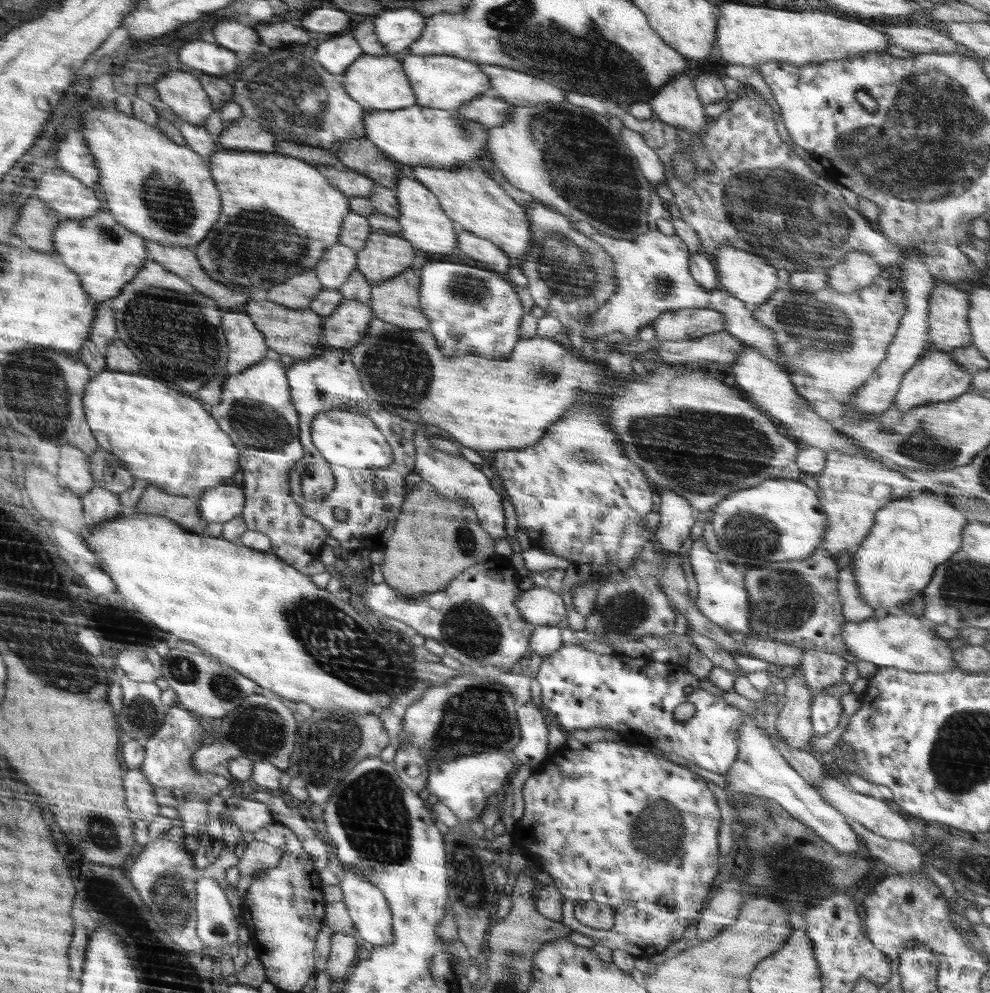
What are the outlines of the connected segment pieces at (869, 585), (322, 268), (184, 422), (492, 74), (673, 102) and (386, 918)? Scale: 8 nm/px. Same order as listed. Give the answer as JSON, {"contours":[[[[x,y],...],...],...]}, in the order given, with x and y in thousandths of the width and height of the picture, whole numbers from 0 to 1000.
{"contours":[[[[930,495],[921,502],[907,502],[887,514],[879,537],[873,542],[864,556],[859,555],[864,592],[873,608],[881,612],[891,612],[897,617],[904,616],[915,606],[929,601],[935,590],[941,585],[944,572],[959,564],[970,555],[972,536],[981,521],[976,516],[964,512],[956,506],[954,498]]],[[[339,246],[327,254],[316,272],[327,291],[341,291],[349,280],[361,272],[360,253],[353,248]]],[[[107,373],[95,379],[95,385],[91,385],[91,397],[87,397],[87,413],[91,413],[91,429],[95,429],[95,439],[99,437],[103,451],[119,459],[127,467],[127,473],[139,482],[148,483],[170,497],[199,503],[208,491],[235,486],[233,481],[243,472],[240,450],[200,403],[172,393],[143,377]]],[[[485,66],[496,82],[495,91],[491,95],[502,97],[521,108],[572,103],[572,92],[568,88],[543,81],[535,75],[527,75],[523,70],[513,70],[509,66]]],[[[693,76],[681,79],[674,87],[665,91],[656,104],[663,119],[677,127],[691,129],[692,133],[713,133],[712,109],[707,104],[700,80]]],[[[356,876],[347,877],[347,886],[342,888],[342,892],[346,898],[347,910],[349,910],[357,933],[362,937],[364,945],[378,953],[396,951],[398,947],[398,942],[396,941],[397,924],[388,899],[379,890],[372,888],[368,882],[360,880]]]]}

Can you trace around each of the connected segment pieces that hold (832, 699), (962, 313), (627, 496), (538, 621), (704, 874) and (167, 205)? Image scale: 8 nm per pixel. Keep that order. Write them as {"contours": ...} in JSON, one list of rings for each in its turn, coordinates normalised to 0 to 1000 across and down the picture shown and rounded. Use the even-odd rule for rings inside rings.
{"contours":[[[[832,697],[823,699],[819,709],[819,729],[823,741],[840,737],[852,726],[851,716],[846,701]]],[[[960,286],[943,288],[937,300],[940,346],[956,354],[982,346],[978,310],[980,301],[975,294]]],[[[586,411],[586,413],[574,415],[572,421],[568,421],[568,425],[564,425],[562,429],[558,429],[556,435],[543,445],[543,451],[541,449],[531,449],[531,451],[501,454],[500,469],[507,480],[517,510],[519,510],[521,520],[523,521],[523,529],[529,531],[531,539],[535,542],[537,551],[559,560],[566,560],[580,569],[604,568],[612,570],[618,568],[625,572],[623,576],[630,576],[630,574],[640,571],[644,560],[648,557],[649,551],[662,543],[661,536],[653,534],[651,520],[659,516],[661,507],[664,505],[664,497],[651,475],[640,465],[637,465],[636,461],[632,461],[632,457],[630,459],[628,457],[630,455],[626,451],[624,441],[612,431],[612,427],[608,425],[606,417],[600,411],[594,411],[594,413]]],[[[553,591],[529,595],[519,609],[527,623],[540,629],[563,629],[573,618],[570,604]]],[[[606,745],[591,750],[587,755],[567,752],[554,759],[545,770],[542,778],[536,779],[531,784],[527,794],[529,804],[529,819],[523,826],[525,840],[519,840],[519,844],[525,842],[525,848],[519,848],[521,856],[525,855],[527,861],[535,864],[542,876],[551,876],[560,886],[560,892],[569,902],[568,931],[574,933],[577,938],[586,939],[594,945],[618,958],[622,956],[633,959],[641,965],[655,966],[658,962],[668,961],[674,952],[689,946],[689,941],[696,931],[702,930],[707,917],[711,914],[719,896],[717,890],[721,882],[725,880],[725,832],[727,832],[727,818],[721,804],[717,800],[717,788],[705,779],[705,775],[697,775],[689,767],[675,766],[664,762],[659,757],[638,750],[626,750],[623,747]]],[[[97,108],[83,116],[82,124],[87,146],[101,172],[99,185],[105,190],[107,210],[123,228],[143,237],[143,240],[168,248],[194,250],[208,240],[222,218],[224,205],[212,167],[199,153],[170,141],[159,127],[149,127],[147,123],[141,123],[139,119],[125,116],[119,111]]]]}

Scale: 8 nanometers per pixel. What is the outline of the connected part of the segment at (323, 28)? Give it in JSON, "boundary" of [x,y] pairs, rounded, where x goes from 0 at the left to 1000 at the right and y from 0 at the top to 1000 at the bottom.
{"boundary":[[[331,2],[321,7],[321,10],[308,12],[303,20],[304,26],[312,31],[327,32],[334,36],[351,32],[356,26],[356,16],[337,5],[332,5]]]}

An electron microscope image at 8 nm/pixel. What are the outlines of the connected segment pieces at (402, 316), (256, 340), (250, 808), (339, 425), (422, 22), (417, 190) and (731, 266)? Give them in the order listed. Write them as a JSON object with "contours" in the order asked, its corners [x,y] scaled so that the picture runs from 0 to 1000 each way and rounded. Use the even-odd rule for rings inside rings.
{"contours":[[[[414,270],[388,284],[375,286],[374,302],[371,306],[376,309],[379,320],[387,324],[404,328],[406,331],[430,332],[434,324],[424,311],[424,286],[423,274]]],[[[243,311],[226,312],[223,324],[231,350],[226,372],[231,378],[242,377],[269,362],[272,348],[248,314]]],[[[244,805],[234,819],[227,816],[220,821],[220,827],[236,827],[244,835],[244,844],[248,850],[257,847],[257,837],[277,828],[277,823],[273,814],[265,808],[255,805]]],[[[341,410],[337,413],[329,413],[321,416],[315,422],[315,445],[325,457],[329,465],[335,469],[345,469],[352,472],[385,472],[396,467],[396,457],[394,448],[387,441],[384,432],[380,431],[383,426],[379,420],[370,419],[364,414],[354,415],[349,410]]],[[[404,8],[384,14],[378,21],[378,30],[385,46],[395,55],[406,56],[424,39],[430,26],[430,17],[420,10]]],[[[403,176],[400,189],[400,198],[404,206],[404,218],[402,225],[408,242],[416,246],[418,250],[428,254],[438,254],[438,256],[457,256],[462,254],[463,248],[463,228],[457,224],[453,217],[444,208],[442,198],[419,180],[414,180]]],[[[725,248],[725,254],[721,257],[723,258],[725,289],[755,305],[757,309],[763,310],[772,306],[777,298],[780,298],[791,287],[785,280],[785,271],[758,254],[752,254],[741,248]]]]}

